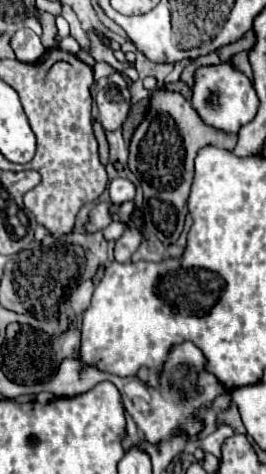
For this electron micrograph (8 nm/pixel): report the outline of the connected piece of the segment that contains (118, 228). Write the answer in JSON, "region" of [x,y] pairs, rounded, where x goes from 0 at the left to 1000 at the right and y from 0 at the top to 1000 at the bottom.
{"region":[[[429,462],[398,483],[391,483],[391,500],[406,504],[406,508],[421,508],[421,504],[444,504],[459,492],[466,492],[466,483],[481,479],[481,470],[466,470],[466,466],[444,466],[444,462]]]}

